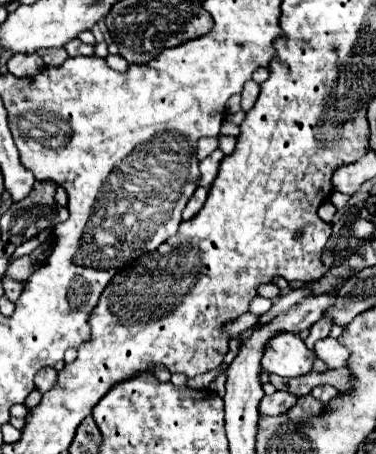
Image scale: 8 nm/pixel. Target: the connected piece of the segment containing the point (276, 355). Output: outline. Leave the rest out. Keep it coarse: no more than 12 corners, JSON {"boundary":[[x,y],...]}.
{"boundary":[[297,333],[265,345],[263,369],[281,377],[311,371],[315,353]]}

